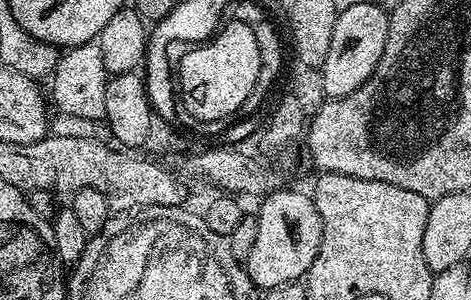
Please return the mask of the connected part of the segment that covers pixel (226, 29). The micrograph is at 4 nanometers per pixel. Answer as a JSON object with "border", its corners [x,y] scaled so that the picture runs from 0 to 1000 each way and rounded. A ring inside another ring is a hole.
{"border":[[[482,67],[444,130],[397,160],[389,173],[389,203],[374,227],[374,283],[382,300],[382,350],[412,387],[414,407],[450,397],[495,393],[503,380],[527,317],[544,290],[544,263],[552,250],[552,153],[544,143],[544,117],[535,90],[516,70]]]}

